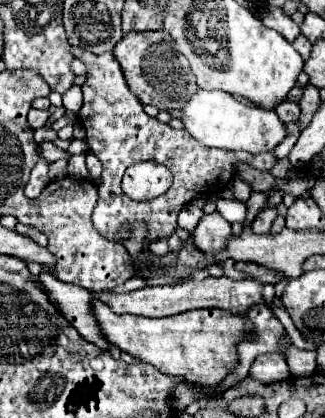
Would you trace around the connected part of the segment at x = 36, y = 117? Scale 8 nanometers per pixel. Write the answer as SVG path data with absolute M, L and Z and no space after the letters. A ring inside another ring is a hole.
M35 108L29 110L29 126L31 126L33 130L45 126L47 120L49 120L49 110L35 110Z

